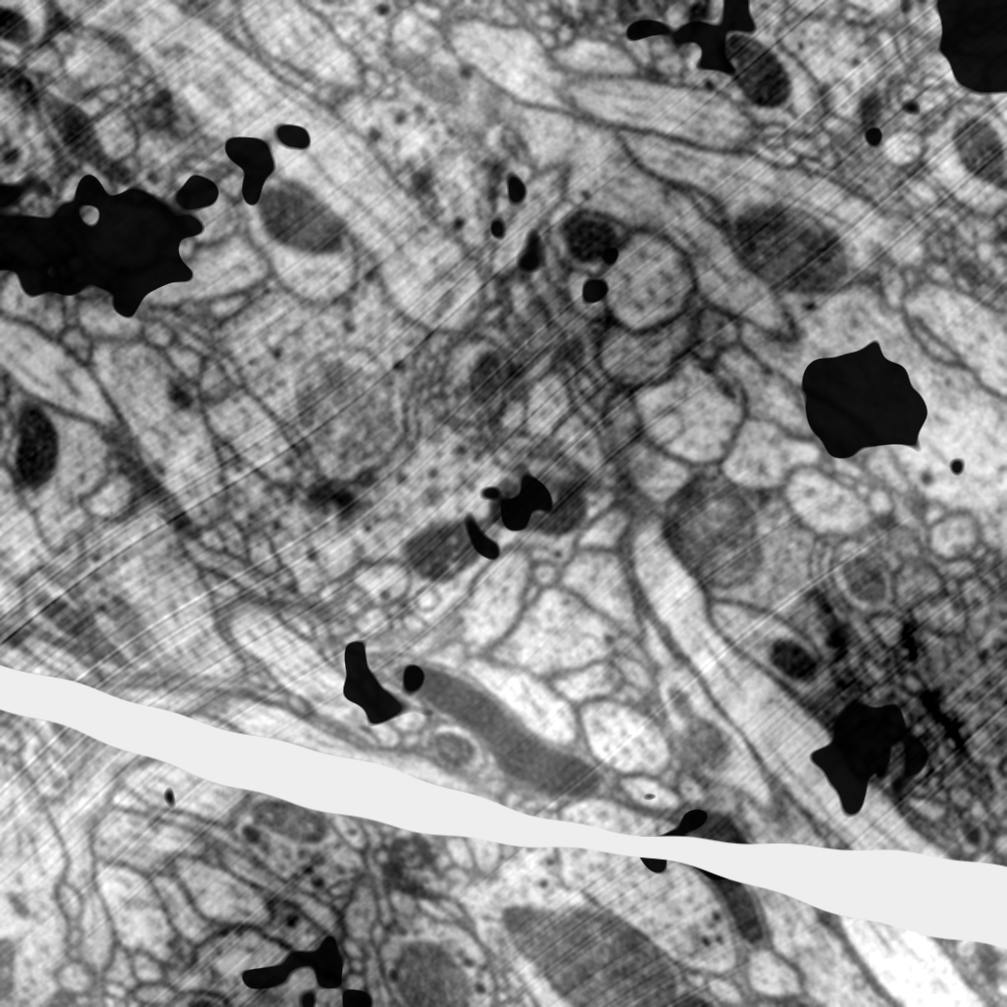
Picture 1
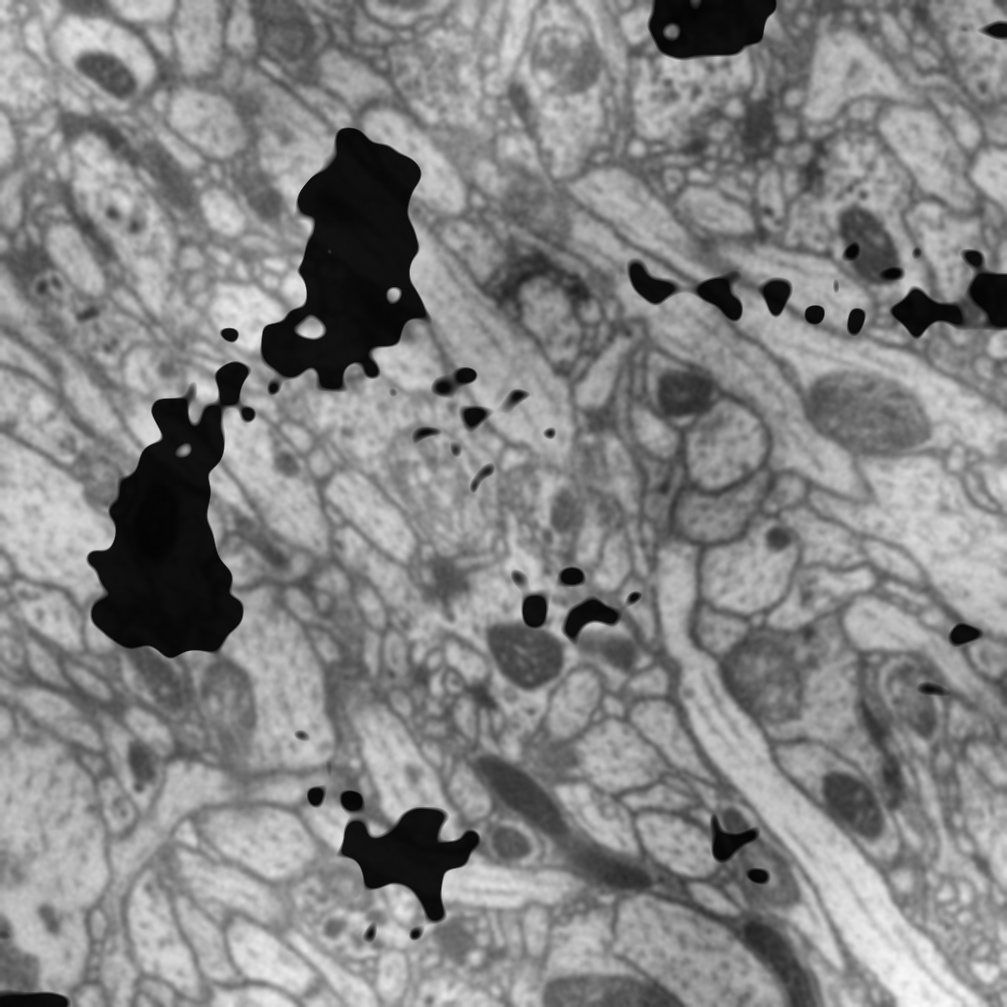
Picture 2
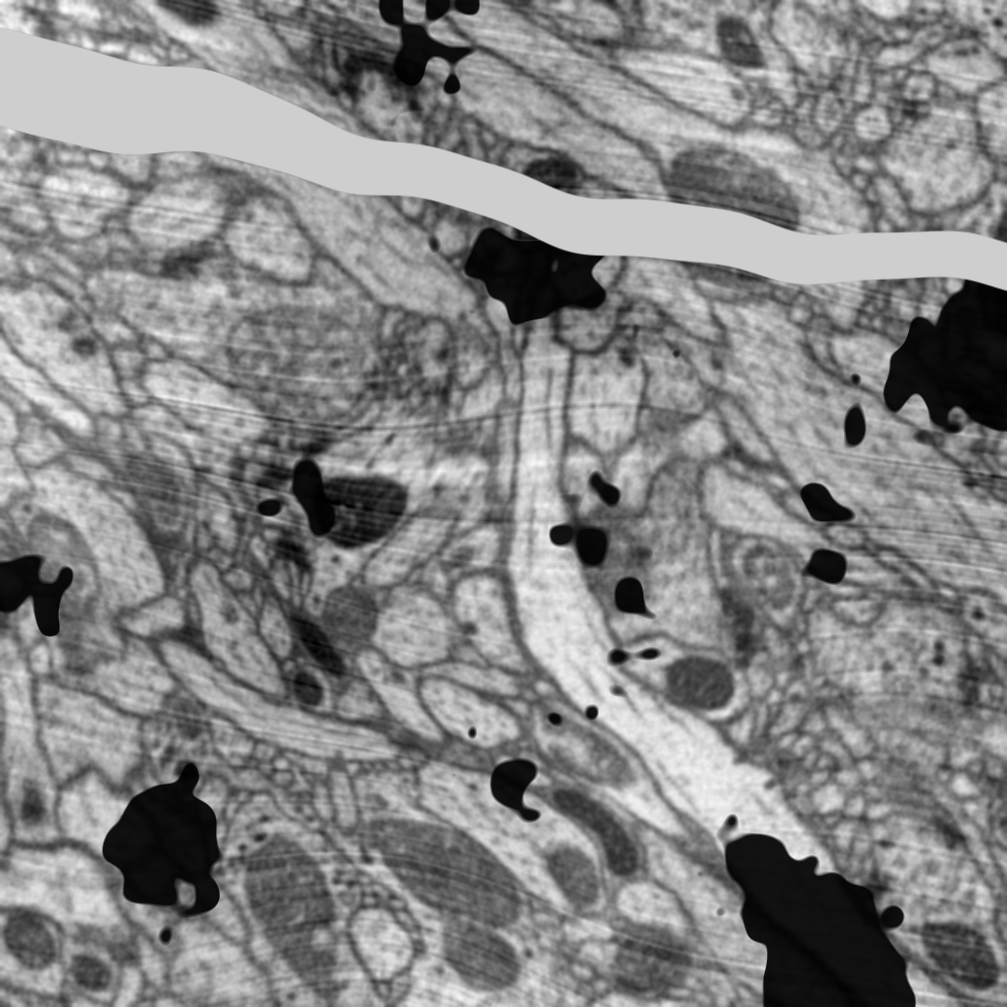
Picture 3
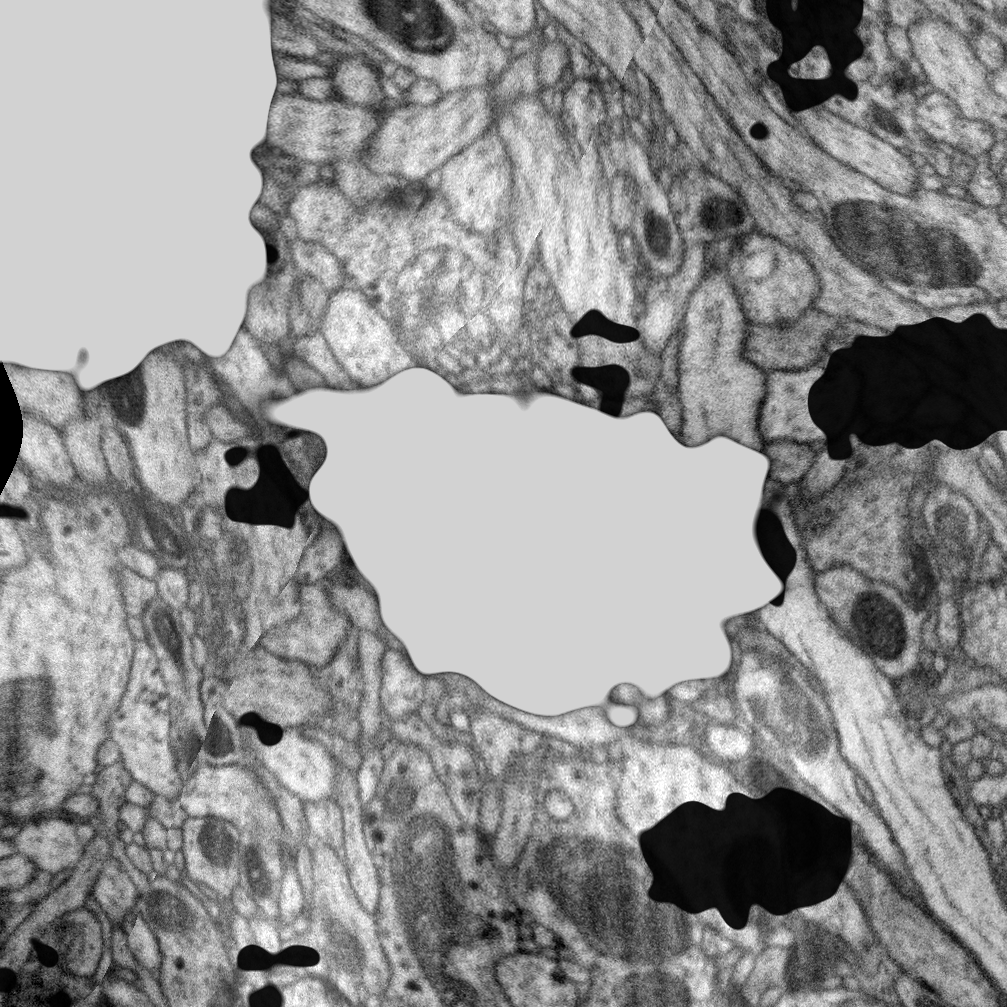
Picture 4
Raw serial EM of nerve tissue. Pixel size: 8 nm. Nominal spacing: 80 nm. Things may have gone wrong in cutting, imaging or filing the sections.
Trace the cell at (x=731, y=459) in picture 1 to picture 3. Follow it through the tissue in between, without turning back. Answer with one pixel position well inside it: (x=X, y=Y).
(x=631, y=478)

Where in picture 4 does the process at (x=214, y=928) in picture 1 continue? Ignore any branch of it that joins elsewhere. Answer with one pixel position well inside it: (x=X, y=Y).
(x=214, y=736)

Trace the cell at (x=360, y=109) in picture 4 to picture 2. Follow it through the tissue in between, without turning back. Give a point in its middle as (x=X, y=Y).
(x=246, y=316)

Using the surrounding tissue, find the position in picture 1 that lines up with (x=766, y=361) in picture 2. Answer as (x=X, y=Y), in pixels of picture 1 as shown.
(x=676, y=198)

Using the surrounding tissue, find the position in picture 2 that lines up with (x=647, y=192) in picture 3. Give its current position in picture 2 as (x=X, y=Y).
(x=783, y=416)

